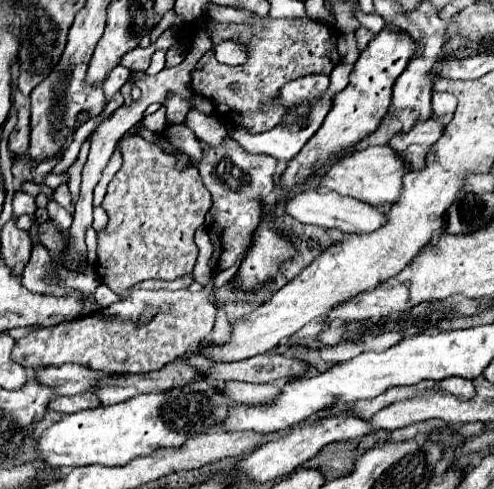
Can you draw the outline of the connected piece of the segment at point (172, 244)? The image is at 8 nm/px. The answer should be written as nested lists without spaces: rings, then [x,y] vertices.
[[[137,133],[123,135],[119,141],[119,151],[123,155],[123,165],[111,179],[101,207],[109,215],[107,227],[97,233],[97,271],[101,281],[113,289],[117,295],[127,293],[133,285],[145,279],[165,279],[173,281],[193,271],[197,259],[197,247],[193,245],[193,233],[203,225],[205,213],[211,207],[211,195],[203,187],[199,171],[195,165],[179,167],[173,155],[167,155],[155,143],[145,143]]]

